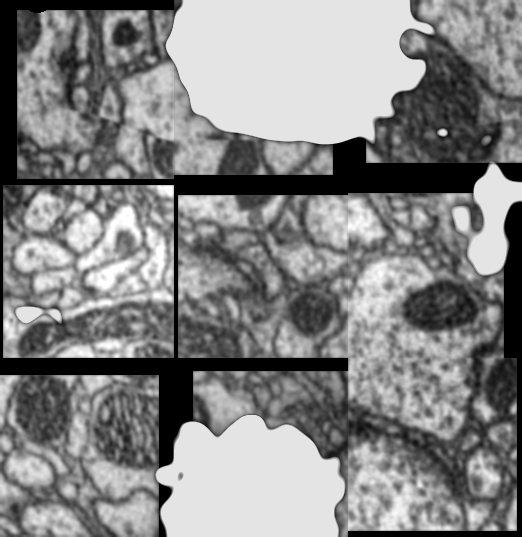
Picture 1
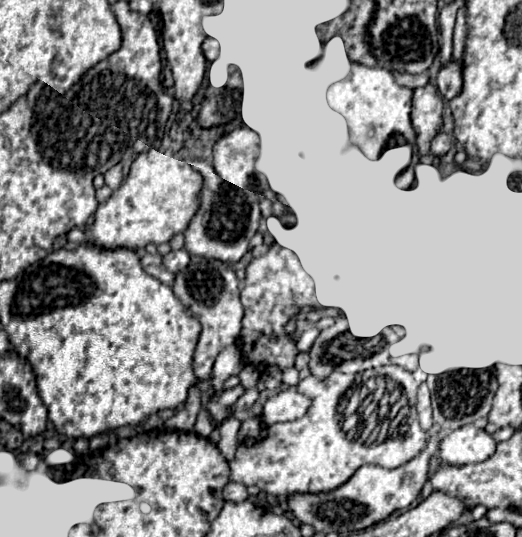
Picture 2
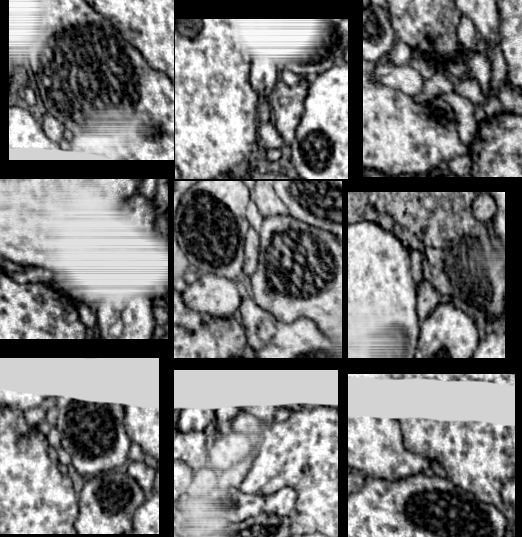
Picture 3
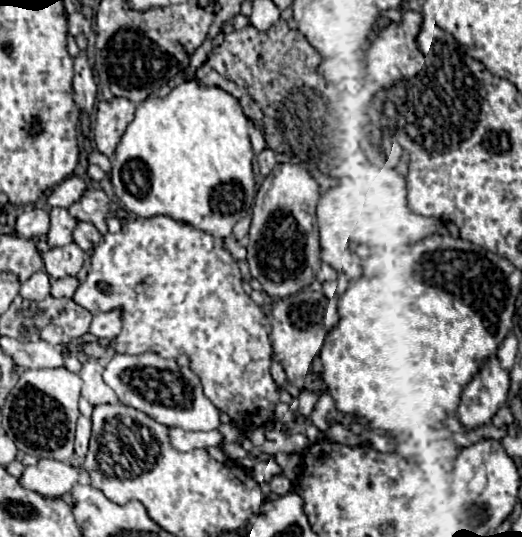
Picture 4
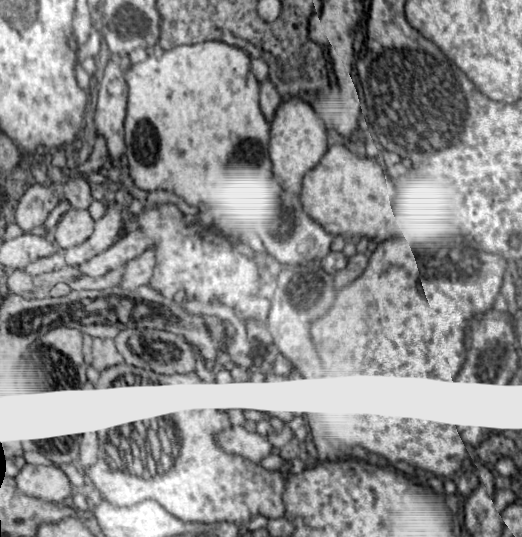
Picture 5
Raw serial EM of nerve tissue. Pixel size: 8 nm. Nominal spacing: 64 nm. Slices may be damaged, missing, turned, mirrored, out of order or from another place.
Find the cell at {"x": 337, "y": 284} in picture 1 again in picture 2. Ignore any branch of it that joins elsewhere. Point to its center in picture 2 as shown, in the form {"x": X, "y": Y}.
{"x": 175, "y": 261}

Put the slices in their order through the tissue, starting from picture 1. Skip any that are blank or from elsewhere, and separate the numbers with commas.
1, 5, 2, 3, 4

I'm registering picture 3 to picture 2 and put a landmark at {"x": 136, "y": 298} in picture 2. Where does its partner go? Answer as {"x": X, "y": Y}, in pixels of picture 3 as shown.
{"x": 362, "y": 517}

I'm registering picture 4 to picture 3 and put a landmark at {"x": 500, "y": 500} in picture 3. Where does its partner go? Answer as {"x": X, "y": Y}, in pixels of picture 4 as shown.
{"x": 513, "y": 254}

